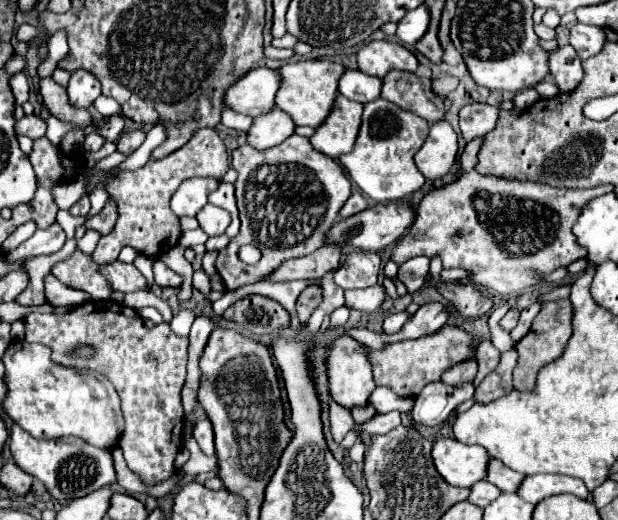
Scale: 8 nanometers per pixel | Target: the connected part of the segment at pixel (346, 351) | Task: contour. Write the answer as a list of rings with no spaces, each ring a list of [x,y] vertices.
[[[346,334],[332,338],[330,346],[326,348],[326,376],[328,376],[328,386],[332,398],[342,404],[344,408],[360,406],[368,402],[370,392],[376,388],[372,380],[372,368],[366,358],[366,348],[356,342],[354,338],[348,338]]]

